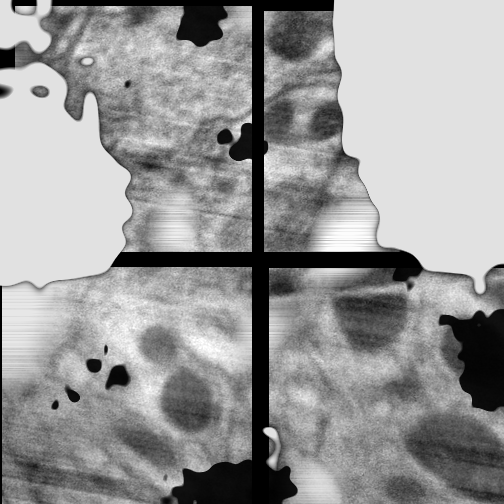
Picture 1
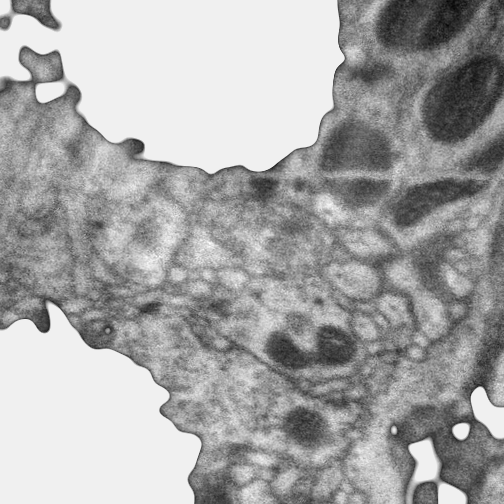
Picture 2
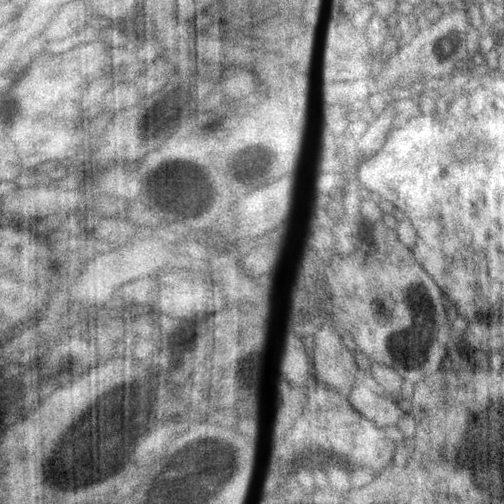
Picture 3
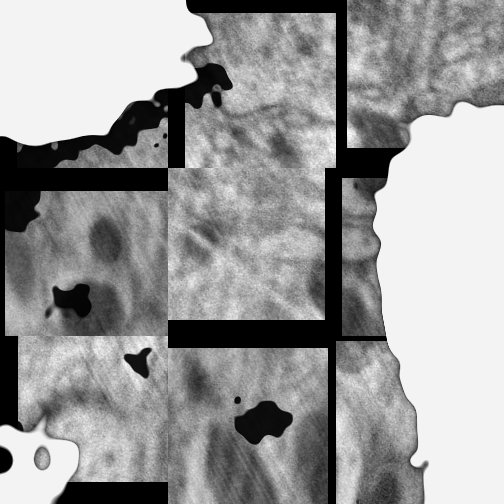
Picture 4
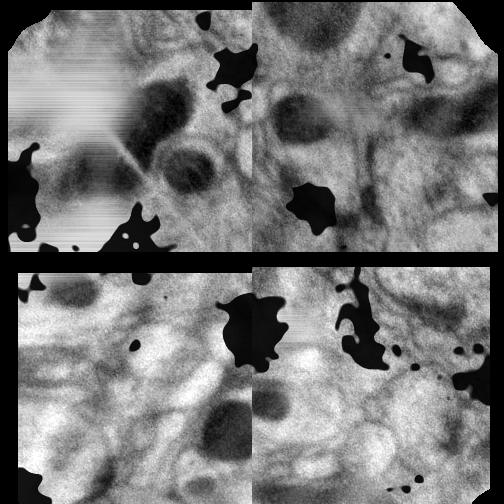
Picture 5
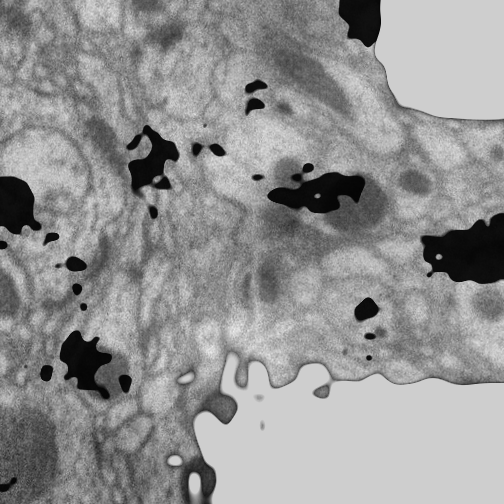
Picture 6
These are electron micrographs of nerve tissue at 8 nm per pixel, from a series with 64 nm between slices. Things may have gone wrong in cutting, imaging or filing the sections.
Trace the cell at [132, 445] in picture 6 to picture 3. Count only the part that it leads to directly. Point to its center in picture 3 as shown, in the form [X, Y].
[383, 411]

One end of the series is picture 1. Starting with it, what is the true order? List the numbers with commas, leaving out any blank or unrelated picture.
1, 2, 3, 4, 5, 6

